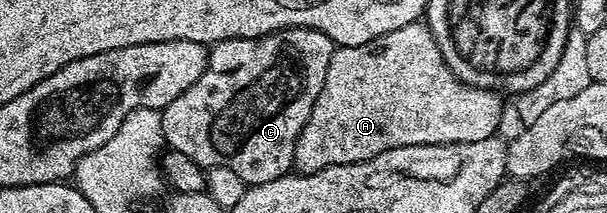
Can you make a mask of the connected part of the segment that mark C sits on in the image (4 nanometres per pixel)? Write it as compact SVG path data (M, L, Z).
M282 29L266 37L244 37L218 41L209 49L209 65L179 99L160 110L166 146L182 152L206 170L228 167L235 171L246 186L271 183L286 176L293 169L295 143L319 91L323 91L323 79L327 79L327 63L331 63L334 51L331 38L318 29Z

